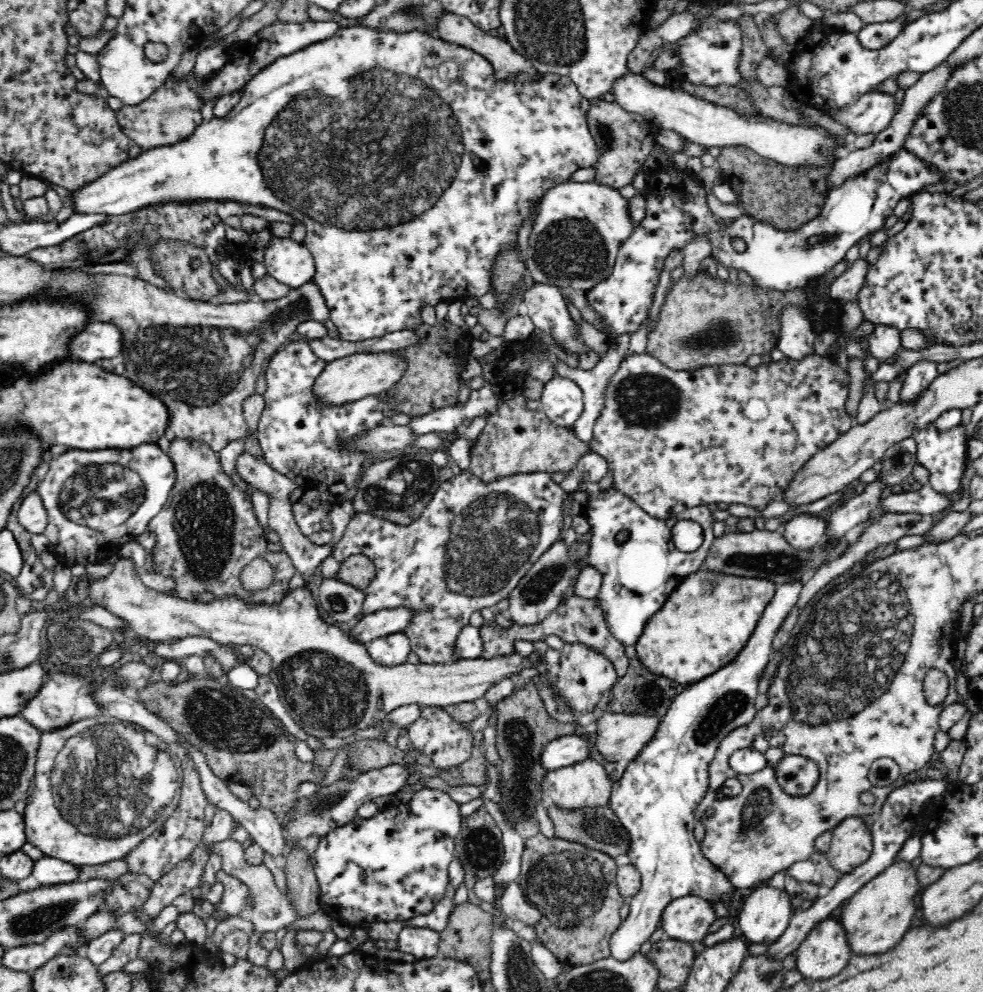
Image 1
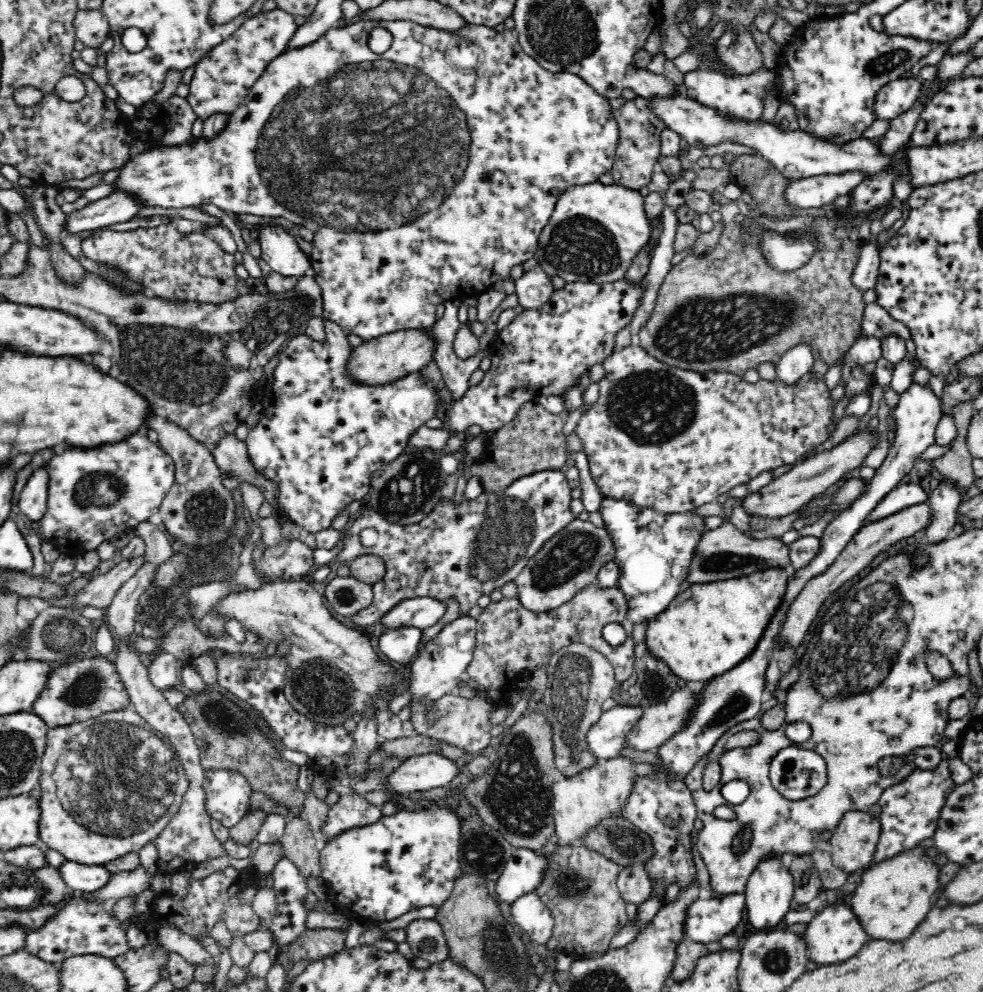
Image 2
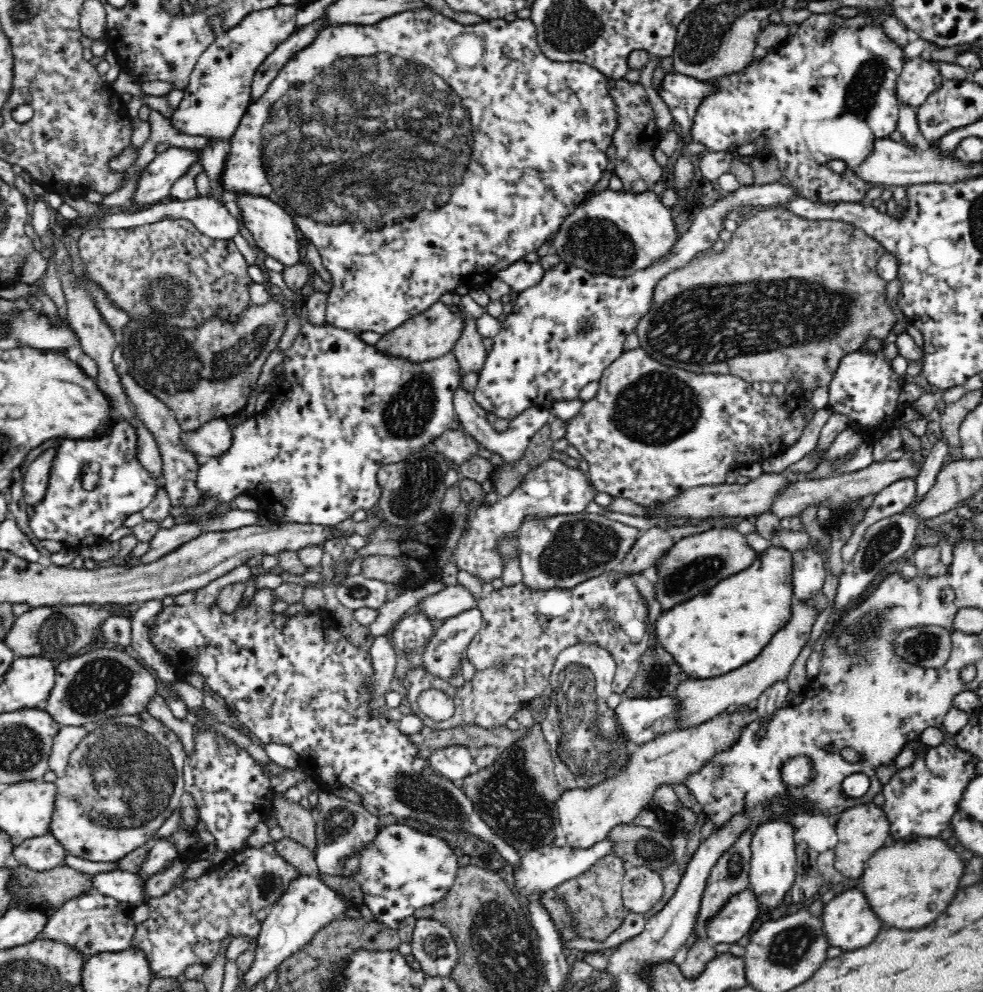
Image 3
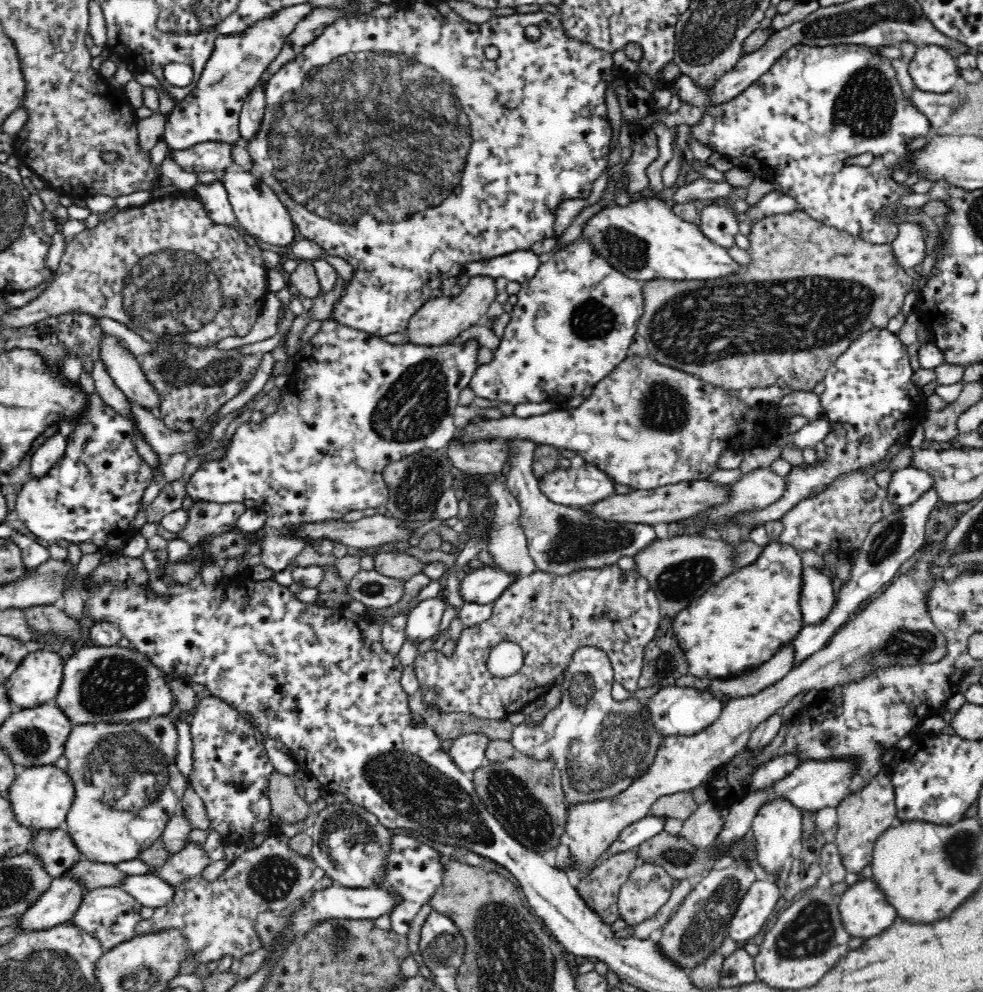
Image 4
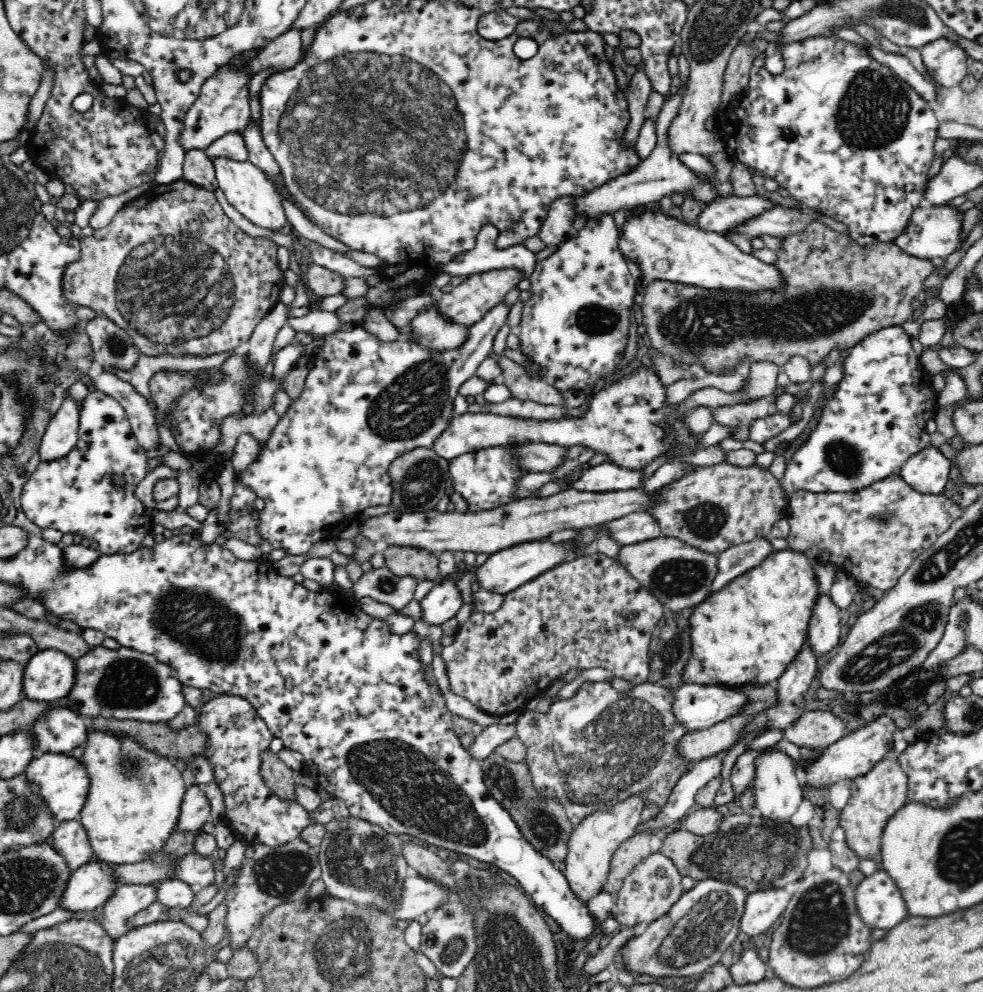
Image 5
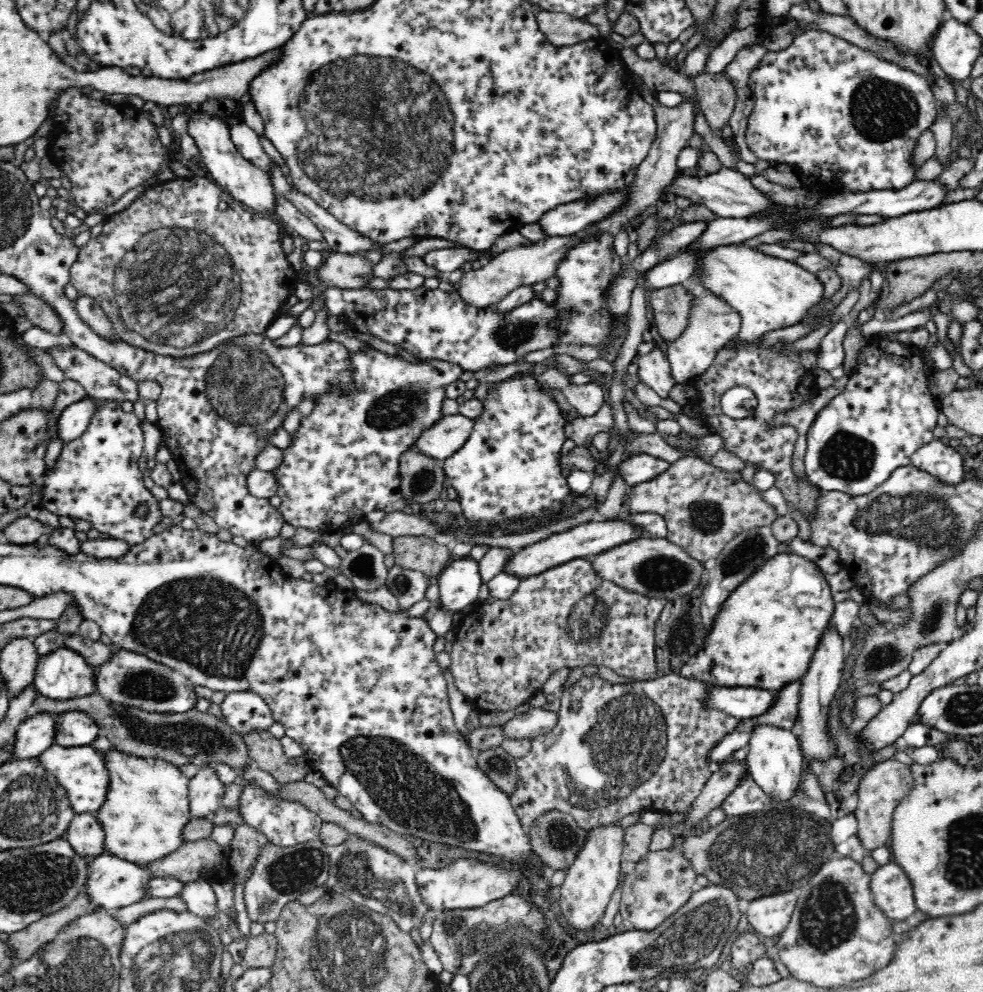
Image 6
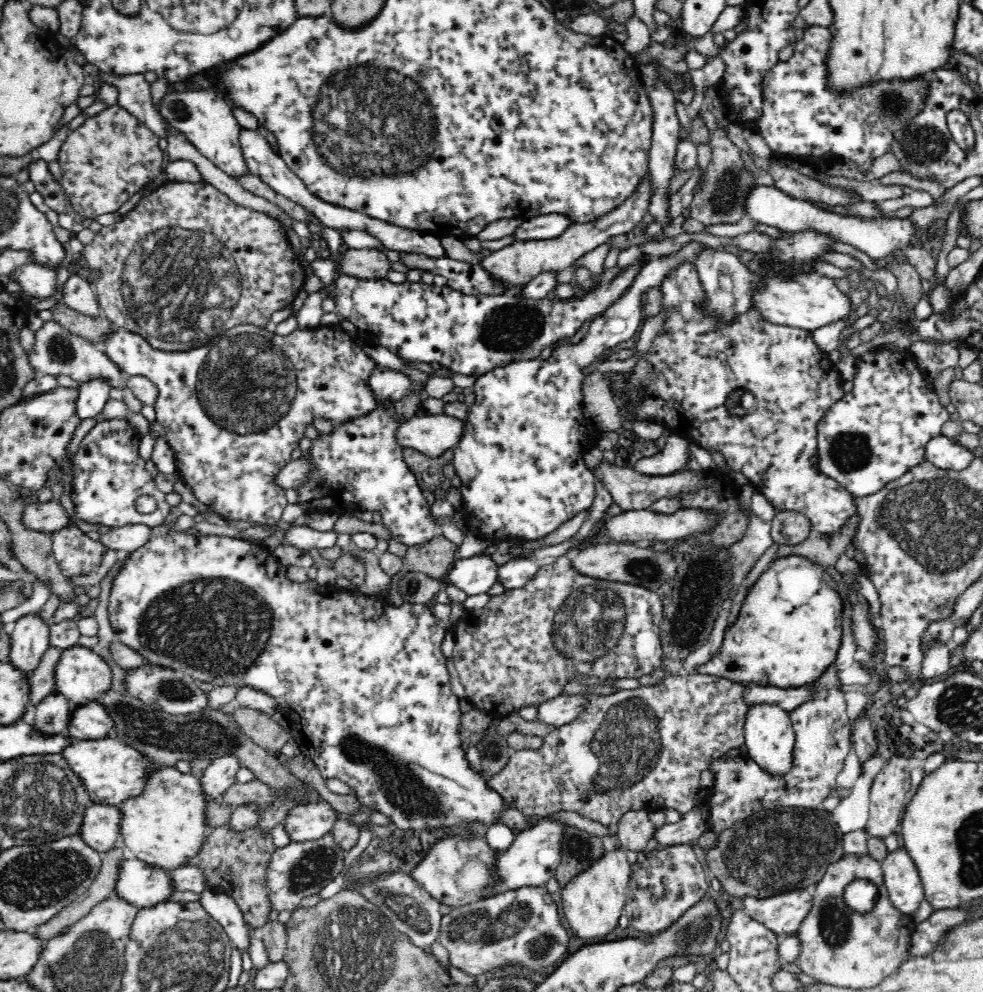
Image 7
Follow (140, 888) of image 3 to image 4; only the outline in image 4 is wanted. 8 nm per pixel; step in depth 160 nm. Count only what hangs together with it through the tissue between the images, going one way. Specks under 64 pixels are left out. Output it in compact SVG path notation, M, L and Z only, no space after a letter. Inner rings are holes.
M144 873L140 875L124 875L118 887L126 891L143 907L156 908L170 902L175 887L164 882L158 875Z

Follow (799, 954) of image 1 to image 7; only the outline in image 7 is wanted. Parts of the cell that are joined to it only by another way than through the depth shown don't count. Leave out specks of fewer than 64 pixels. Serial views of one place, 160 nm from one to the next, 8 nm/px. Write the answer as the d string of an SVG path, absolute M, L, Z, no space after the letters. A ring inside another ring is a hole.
M904 847L888 853L881 862L884 892L902 914L918 910L924 900L918 869Z

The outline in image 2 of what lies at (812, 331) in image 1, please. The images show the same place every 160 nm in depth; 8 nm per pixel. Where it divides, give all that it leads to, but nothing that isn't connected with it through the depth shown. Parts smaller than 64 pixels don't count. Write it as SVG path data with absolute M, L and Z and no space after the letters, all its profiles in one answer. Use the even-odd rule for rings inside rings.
M798 342L788 348L776 365L777 378L786 384L798 382L804 374L811 370L815 358L807 342Z

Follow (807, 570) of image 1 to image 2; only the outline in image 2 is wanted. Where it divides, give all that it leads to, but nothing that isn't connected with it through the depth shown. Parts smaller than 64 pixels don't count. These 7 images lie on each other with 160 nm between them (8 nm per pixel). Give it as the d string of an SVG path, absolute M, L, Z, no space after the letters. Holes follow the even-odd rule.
M725 522L715 529L710 529L698 543L686 582L687 584L696 584L696 582L722 581L748 576L769 568L784 569L788 573L794 571L789 555L789 545L780 536L752 538L732 523Z

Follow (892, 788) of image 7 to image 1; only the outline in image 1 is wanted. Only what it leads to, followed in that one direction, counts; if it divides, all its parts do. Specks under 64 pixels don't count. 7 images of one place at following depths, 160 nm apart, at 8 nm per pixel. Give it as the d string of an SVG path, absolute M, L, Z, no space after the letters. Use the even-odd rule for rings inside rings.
M857 817L845 818L833 828L830 847L824 852L832 868L848 874L870 858L873 840L869 828Z

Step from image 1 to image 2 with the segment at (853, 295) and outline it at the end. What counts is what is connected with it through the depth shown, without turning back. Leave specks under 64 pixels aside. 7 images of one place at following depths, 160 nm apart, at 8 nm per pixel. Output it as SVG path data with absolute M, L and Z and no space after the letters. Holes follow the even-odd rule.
M873 242L862 245L858 252L858 260L852 270L850 281L856 289L860 289L863 293L874 288L874 284L876 284L876 276L878 276L878 268L880 268L879 256L880 253Z

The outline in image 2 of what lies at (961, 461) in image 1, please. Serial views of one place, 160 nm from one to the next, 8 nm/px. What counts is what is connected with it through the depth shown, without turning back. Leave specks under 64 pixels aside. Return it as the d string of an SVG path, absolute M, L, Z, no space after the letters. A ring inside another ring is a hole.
M951 479L941 480L930 490L930 524L925 528L928 543L938 543L950 536L950 529L957 523L957 509L961 504L958 487Z

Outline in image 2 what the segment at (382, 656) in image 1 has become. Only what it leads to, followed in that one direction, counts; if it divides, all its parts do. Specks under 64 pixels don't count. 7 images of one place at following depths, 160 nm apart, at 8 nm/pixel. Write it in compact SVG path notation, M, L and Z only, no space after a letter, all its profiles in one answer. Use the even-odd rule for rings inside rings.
M419 628L387 629L378 638L382 654L397 666L405 667L417 657L422 632Z

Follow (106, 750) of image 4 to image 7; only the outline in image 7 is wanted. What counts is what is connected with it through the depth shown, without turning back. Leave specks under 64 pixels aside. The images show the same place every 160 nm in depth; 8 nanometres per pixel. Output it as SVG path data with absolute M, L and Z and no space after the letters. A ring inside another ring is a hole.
M157 767L149 773L145 790L138 796L130 796L118 804L120 809L120 835L122 840L118 845L124 848L127 855L136 857L149 865L161 869L178 869L186 860L196 856L204 844L204 838L210 832L204 823L205 800L201 783L191 774L182 774L174 767Z

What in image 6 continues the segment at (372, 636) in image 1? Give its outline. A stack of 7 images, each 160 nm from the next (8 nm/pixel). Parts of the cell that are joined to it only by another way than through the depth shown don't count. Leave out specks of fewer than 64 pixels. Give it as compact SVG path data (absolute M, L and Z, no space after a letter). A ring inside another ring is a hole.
M596 518L589 520L587 523L571 527L566 531L552 533L544 539L520 548L518 552L512 554L506 560L506 564L502 566L502 571L522 580L575 558L592 558L593 555L610 550L614 546L625 544L630 540L635 540L642 536L642 529L636 527L636 525L632 525L632 523L628 523L628 520L620 523L617 520L602 521Z

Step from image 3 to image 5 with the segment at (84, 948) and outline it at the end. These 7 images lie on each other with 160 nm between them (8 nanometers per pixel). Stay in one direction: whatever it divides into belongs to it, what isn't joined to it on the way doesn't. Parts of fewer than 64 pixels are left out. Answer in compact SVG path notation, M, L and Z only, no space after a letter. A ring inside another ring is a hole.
M120 885L112 896L98 906L92 922L96 922L112 940L134 928L131 924L134 915L156 901L156 889L152 885Z

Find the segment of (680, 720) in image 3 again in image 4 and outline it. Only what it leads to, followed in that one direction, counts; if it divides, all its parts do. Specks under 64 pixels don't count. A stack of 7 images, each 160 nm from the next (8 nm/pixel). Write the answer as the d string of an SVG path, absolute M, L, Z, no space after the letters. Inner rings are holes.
M794 641L783 645L766 663L752 671L728 679L715 679L706 689L710 695L721 702L754 696L776 682L780 682L796 667L796 647Z

